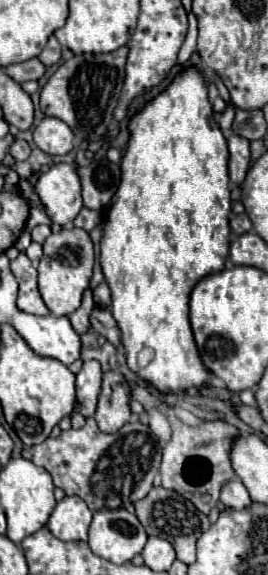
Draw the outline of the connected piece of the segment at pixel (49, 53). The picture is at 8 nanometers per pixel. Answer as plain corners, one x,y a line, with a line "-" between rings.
50,36
50,38
48,38
48,44
44,46
44,50
40,52
38,58
42,60
44,66
52,66
52,64
60,62
60,44
58,44
56,36

